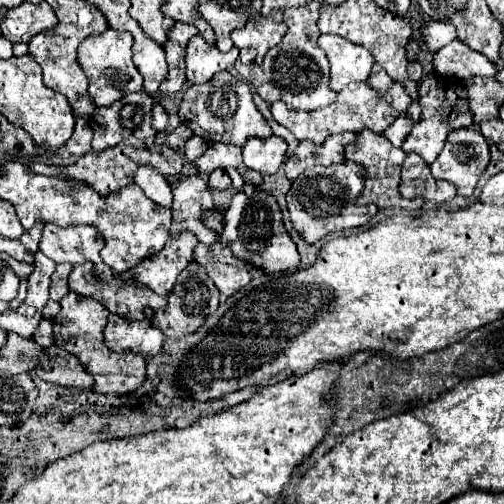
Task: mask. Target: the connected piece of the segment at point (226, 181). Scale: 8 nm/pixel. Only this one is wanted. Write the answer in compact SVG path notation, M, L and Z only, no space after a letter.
M216 169L216 171L210 173L208 187L210 187L210 189L218 189L218 191L226 191L226 189L230 187L230 177L228 177L224 171Z

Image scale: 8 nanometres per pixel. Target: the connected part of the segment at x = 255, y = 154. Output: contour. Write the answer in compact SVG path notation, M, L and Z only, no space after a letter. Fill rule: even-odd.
M252 137L244 145L244 165L262 175L274 175L286 159L288 143L282 137Z

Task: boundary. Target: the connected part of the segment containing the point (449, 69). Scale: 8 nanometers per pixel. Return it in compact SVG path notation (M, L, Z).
M458 39L434 53L432 67L438 75L450 79L468 79L474 75L494 75L498 69L484 55L464 47Z

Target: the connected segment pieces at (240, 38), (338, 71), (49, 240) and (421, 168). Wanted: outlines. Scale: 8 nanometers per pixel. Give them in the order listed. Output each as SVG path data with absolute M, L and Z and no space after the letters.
M272 13L270 17L254 17L244 29L232 33L232 41L240 49L254 49L256 63L264 59L268 49L276 47L286 35L286 25L282 23L282 13Z
M320 35L318 45L326 51L330 61L330 85L334 91L368 79L374 57L364 47L358 47L340 35Z
M44 225L40 251L56 263L92 263L94 275L110 281L116 271L104 265L100 251L104 247L102 236L90 225L76 225L76 227L58 227L58 225Z
M408 153L402 165L400 193L406 199L422 197L426 201L434 201L436 205L442 205L454 199L456 187L444 179L434 179L424 159L416 153Z

